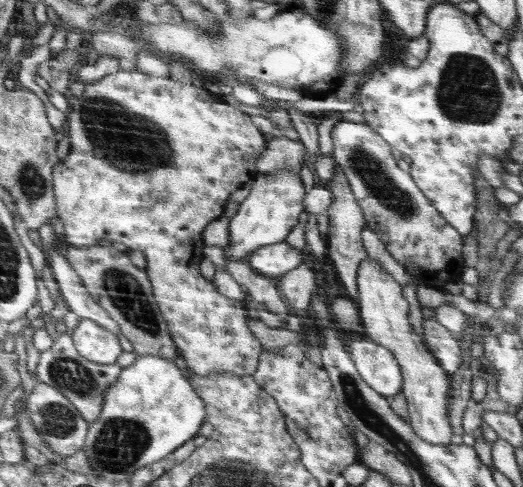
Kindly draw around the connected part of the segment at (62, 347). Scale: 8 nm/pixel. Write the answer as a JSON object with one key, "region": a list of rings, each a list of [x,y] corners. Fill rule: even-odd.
{"region":[[[64,333],[50,349],[42,352],[37,373],[41,382],[60,389],[75,404],[88,423],[95,423],[100,416],[105,393],[118,379],[121,369],[117,363],[101,364],[82,357],[73,344],[72,336]]]}

